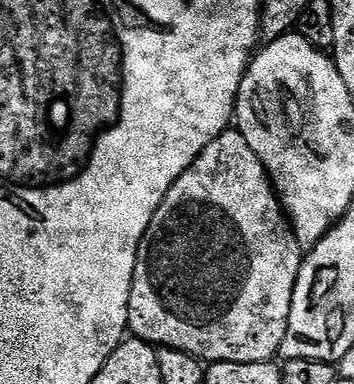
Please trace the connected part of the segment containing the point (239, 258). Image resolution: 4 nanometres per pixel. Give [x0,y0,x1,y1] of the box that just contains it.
[128,129,303,364]

